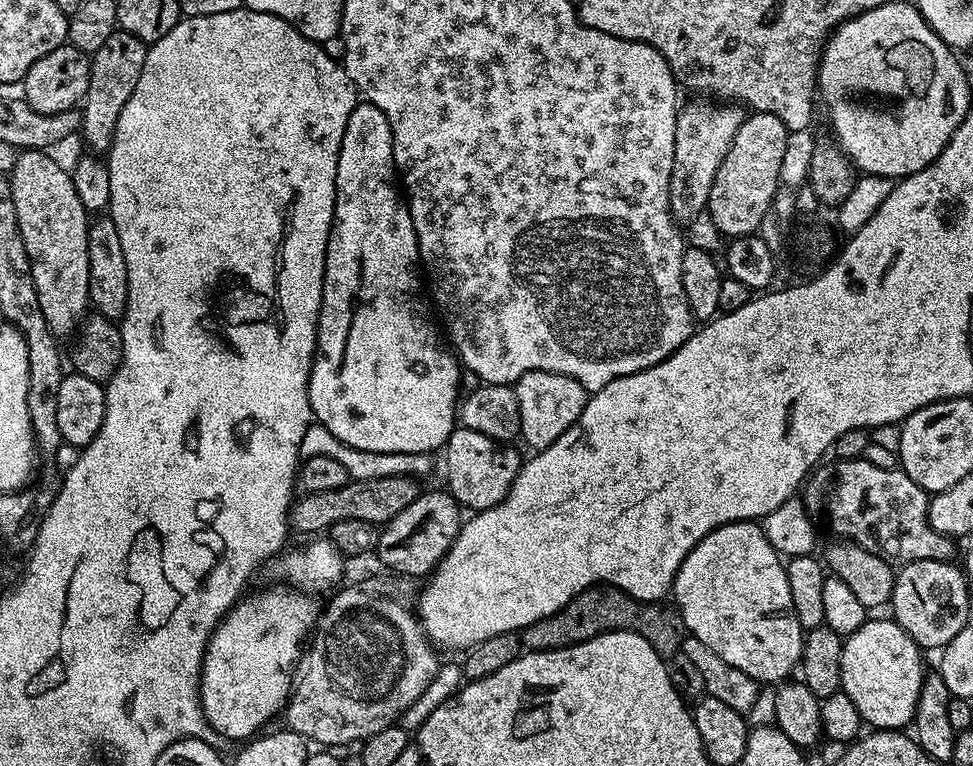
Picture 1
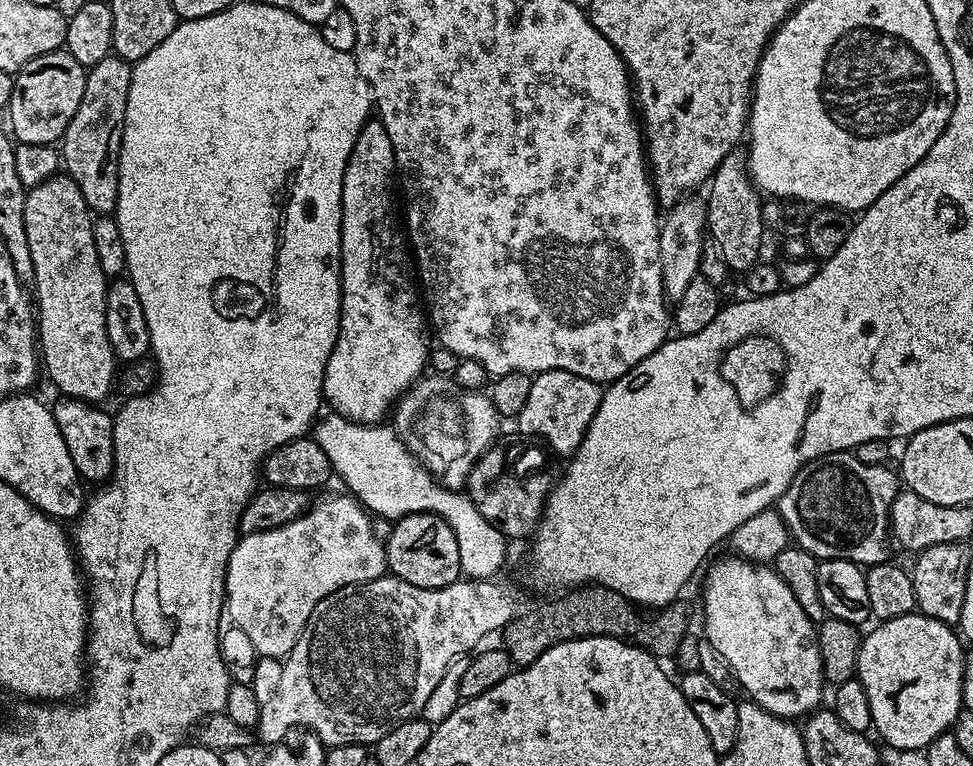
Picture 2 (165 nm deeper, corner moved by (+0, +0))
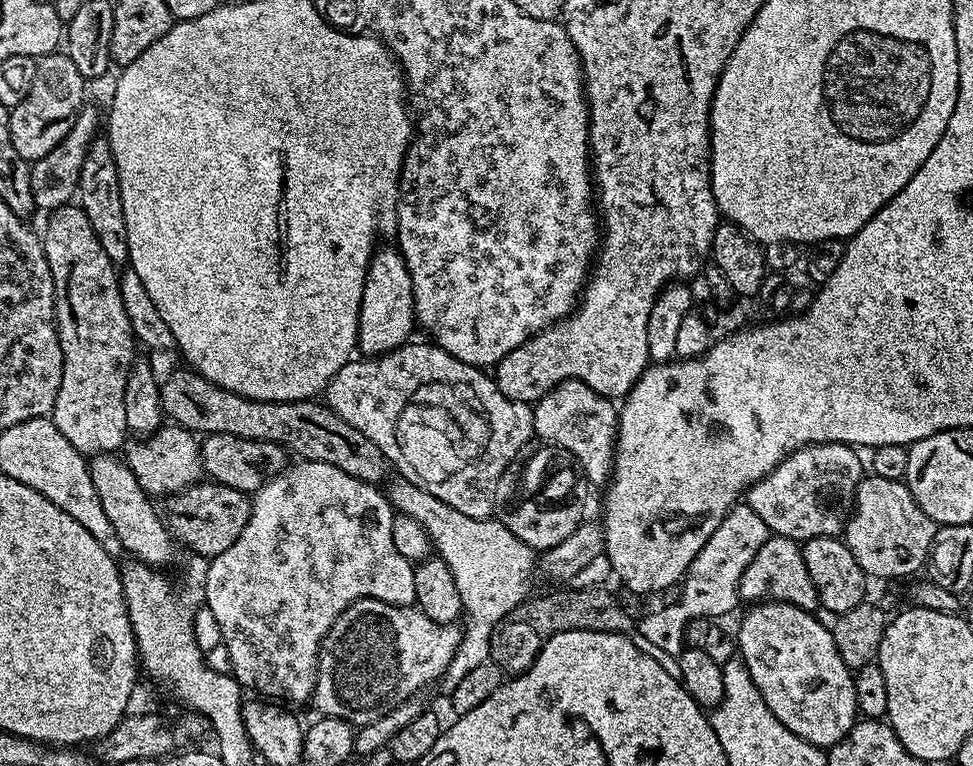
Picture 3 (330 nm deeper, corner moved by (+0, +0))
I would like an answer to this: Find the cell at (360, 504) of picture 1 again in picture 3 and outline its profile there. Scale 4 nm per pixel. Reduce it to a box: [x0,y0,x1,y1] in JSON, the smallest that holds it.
[166,482,252,558]

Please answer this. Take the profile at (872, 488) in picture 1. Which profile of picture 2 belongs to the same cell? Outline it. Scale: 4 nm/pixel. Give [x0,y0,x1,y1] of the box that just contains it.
[778,451,902,566]

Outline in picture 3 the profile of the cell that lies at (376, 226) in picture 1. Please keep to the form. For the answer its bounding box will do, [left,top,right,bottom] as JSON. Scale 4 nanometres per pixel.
[356,247,417,358]

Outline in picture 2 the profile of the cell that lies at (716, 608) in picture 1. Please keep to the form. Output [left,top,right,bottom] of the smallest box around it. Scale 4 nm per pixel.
[703,554,826,718]

